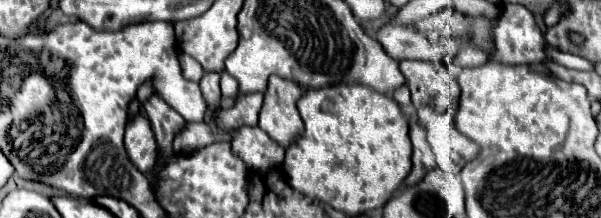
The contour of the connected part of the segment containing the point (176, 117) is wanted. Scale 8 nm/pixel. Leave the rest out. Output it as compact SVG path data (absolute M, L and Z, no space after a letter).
M152 94L143 104L146 110L160 148L160 154L172 154L172 138L174 132L178 132L184 126L184 118L174 110L168 108L168 104L160 104L161 98L157 94Z

